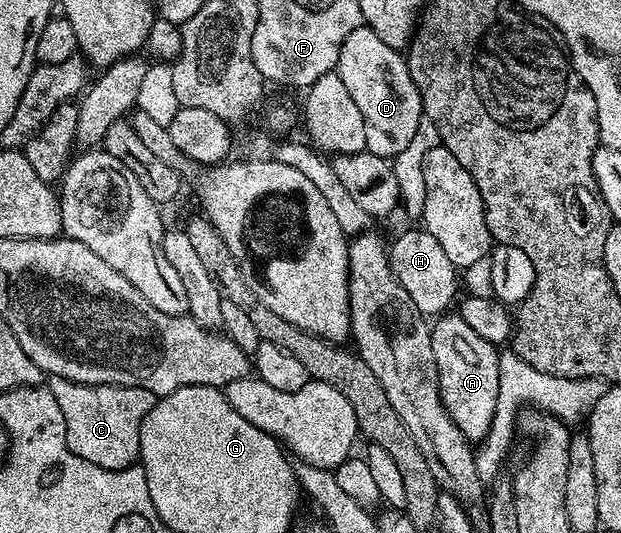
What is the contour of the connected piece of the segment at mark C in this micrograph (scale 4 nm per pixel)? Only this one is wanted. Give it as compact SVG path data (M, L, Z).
M54 375L47 379L46 387L60 405L65 440L74 455L110 471L123 470L139 459L140 424L158 402L154 393L135 386L84 385Z

